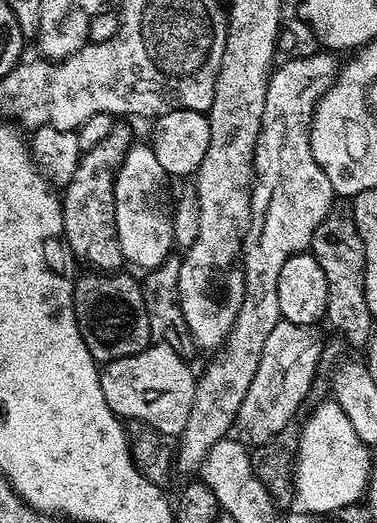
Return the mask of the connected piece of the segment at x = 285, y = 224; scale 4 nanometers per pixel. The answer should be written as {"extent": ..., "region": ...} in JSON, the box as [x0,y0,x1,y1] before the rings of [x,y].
{"extent":[176,53,340,472],"region":[[[319,53],[288,59],[275,66],[270,74],[254,155],[257,178],[264,178],[271,187],[270,215],[267,215],[265,230],[259,232],[260,245],[255,253],[241,254],[243,304],[236,314],[235,323],[226,342],[217,349],[215,359],[207,365],[206,372],[197,376],[192,413],[188,413],[188,425],[184,425],[177,440],[178,447],[176,443],[179,472],[197,472],[206,459],[208,449],[231,434],[238,410],[260,365],[264,341],[283,320],[278,292],[280,269],[284,269],[284,261],[288,261],[288,257],[303,254],[309,248],[316,229],[335,206],[332,181],[328,181],[324,169],[316,165],[310,144],[310,126],[318,98],[330,88],[340,70],[339,60],[333,58],[337,59],[333,54]]]}

